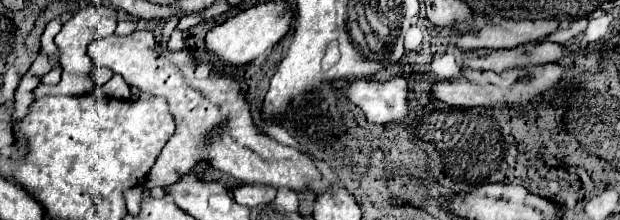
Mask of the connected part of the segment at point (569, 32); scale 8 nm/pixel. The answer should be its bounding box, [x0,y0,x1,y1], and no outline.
[546,17,589,45]

